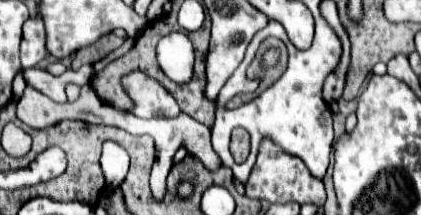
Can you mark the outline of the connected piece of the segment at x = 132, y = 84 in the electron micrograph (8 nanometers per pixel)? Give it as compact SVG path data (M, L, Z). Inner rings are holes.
M142 72L124 76L124 88L136 102L134 114L138 118L176 118L176 114L180 114L176 100L158 82Z

